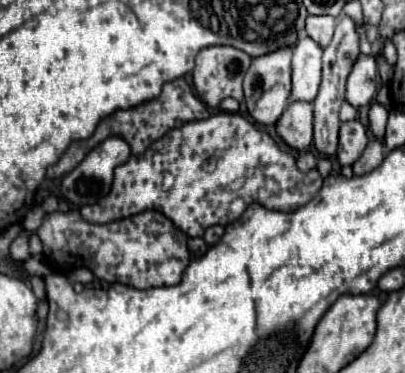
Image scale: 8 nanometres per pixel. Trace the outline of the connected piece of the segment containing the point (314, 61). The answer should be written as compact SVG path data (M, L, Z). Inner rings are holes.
M310 37L298 41L292 55L290 101L314 101L320 89L320 57L322 49Z

